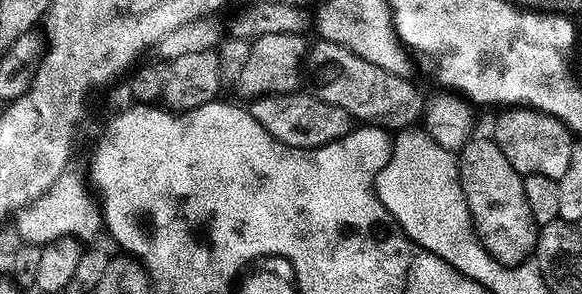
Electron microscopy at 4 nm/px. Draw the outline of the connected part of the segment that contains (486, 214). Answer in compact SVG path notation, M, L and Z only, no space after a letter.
M471 137L469 142L457 155L458 179L462 182L462 191L468 204L470 220L474 225L474 231L478 234L478 241L500 264L505 266L518 266L527 261L534 253L534 246L538 243L539 223L532 216L532 208L528 208L528 196L524 196L523 175L508 164L504 152L489 137Z

